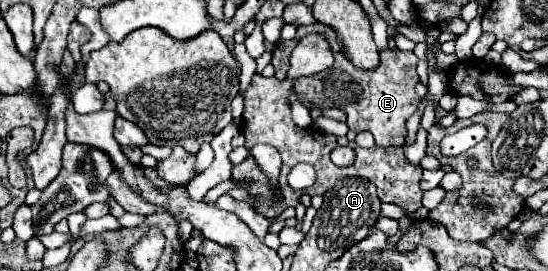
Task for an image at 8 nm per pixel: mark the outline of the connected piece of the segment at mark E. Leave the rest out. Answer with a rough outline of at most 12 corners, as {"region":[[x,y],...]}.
{"region":[[386,49],[376,71],[344,59],[294,81],[306,107],[338,107],[356,133],[402,147],[418,109],[416,55]]}

